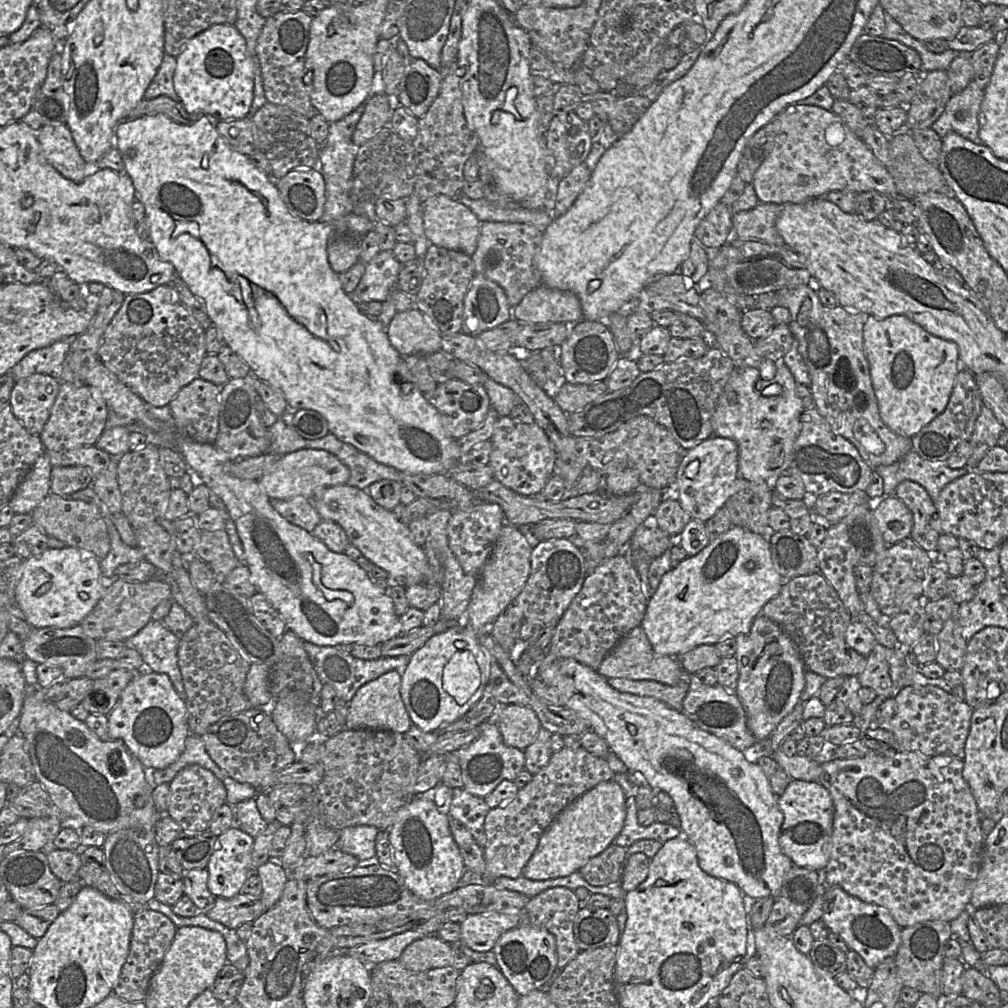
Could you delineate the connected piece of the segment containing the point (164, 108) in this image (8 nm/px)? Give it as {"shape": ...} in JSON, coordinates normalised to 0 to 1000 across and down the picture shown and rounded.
{"shape":[[[157,95],[152,98],[141,98],[129,111],[127,117],[133,118],[149,113],[163,113],[180,123],[188,123],[194,116],[186,112],[179,100],[174,100],[167,95]]]}

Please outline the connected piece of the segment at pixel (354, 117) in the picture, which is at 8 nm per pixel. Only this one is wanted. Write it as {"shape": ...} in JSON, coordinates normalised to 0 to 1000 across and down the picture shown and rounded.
{"shape":[[[367,96],[362,98],[341,117],[326,122],[326,133],[316,153],[316,169],[321,177],[323,194],[321,210],[316,219],[333,220],[351,208],[353,200],[348,197],[348,189],[352,187],[359,187],[359,185],[353,182],[350,175],[350,164],[357,145],[351,143],[349,135],[366,98]]]}

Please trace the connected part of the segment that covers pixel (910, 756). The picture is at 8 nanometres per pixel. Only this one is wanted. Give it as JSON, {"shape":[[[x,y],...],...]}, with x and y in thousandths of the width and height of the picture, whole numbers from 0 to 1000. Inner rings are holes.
{"shape":[[[855,727],[853,734],[862,743],[858,751],[825,753],[814,758],[814,767],[811,776],[822,785],[827,798],[822,852],[815,867],[817,877],[819,880],[832,879],[841,887],[851,890],[857,895],[879,901],[893,921],[924,913],[942,916],[953,905],[962,901],[962,892],[972,863],[975,845],[975,828],[972,820],[972,813],[975,811],[955,772],[955,753],[941,749],[919,750],[910,746],[890,746],[881,738],[860,732]]]}

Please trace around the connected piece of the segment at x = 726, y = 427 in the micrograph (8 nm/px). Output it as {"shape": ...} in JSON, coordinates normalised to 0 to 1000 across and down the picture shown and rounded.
{"shape":[[[777,357],[768,358],[768,380],[776,384],[772,393],[759,394],[750,387],[750,379],[754,375],[753,365],[729,365],[724,372],[717,389],[713,393],[709,409],[706,414],[707,432],[726,436],[732,441],[732,473],[742,477],[759,477],[764,484],[766,478],[782,468],[788,438],[795,427],[794,413],[798,407],[794,396],[790,393],[790,379]]]}

